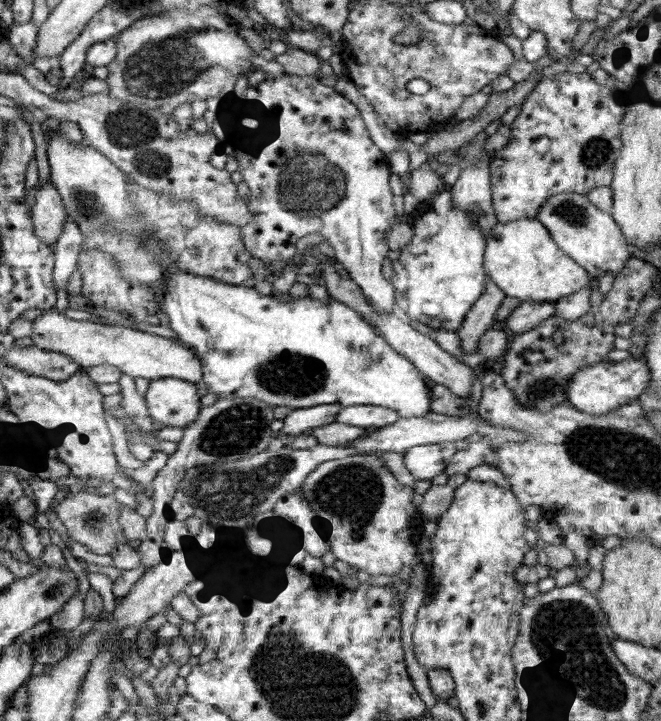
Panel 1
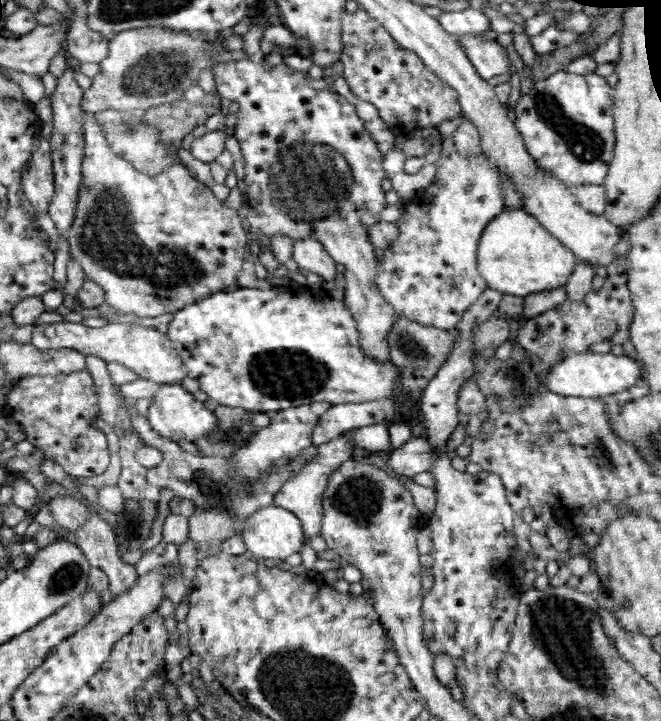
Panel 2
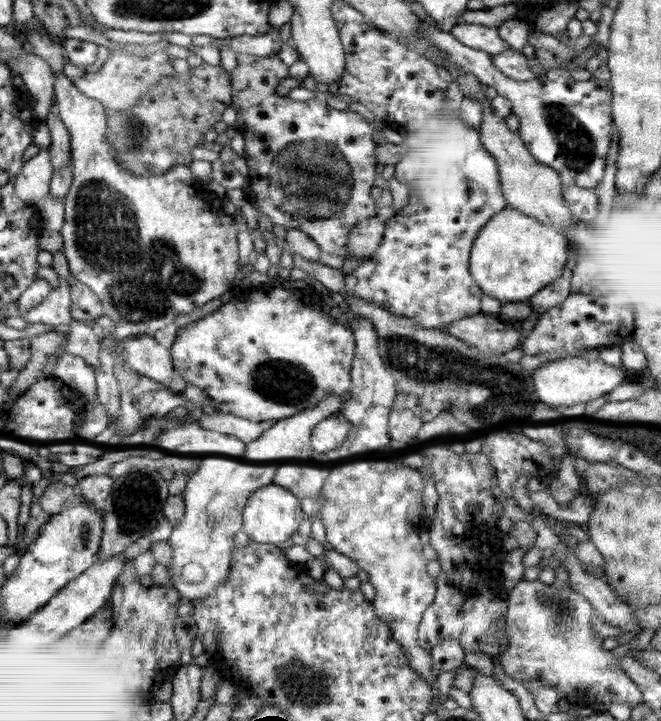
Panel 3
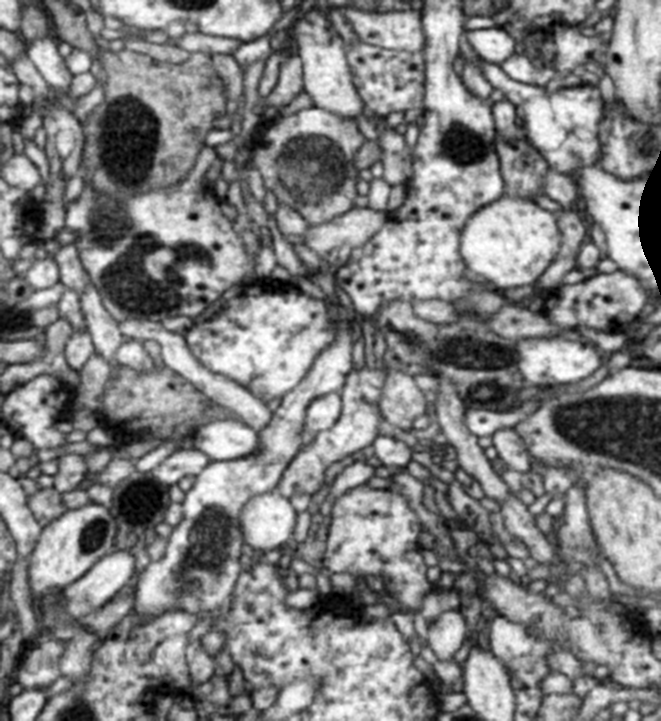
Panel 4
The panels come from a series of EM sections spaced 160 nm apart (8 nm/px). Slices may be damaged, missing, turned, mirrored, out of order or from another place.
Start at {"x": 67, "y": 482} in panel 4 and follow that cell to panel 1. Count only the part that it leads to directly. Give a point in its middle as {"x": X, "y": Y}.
{"x": 71, "y": 414}

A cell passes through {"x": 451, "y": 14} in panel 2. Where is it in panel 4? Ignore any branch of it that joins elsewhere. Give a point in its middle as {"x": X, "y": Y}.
{"x": 495, "y": 45}

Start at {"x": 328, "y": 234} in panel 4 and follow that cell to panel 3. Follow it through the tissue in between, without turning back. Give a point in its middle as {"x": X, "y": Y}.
{"x": 365, "y": 239}

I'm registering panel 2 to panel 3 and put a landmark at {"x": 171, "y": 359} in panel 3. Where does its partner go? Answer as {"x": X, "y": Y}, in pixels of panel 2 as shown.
{"x": 171, "y": 352}

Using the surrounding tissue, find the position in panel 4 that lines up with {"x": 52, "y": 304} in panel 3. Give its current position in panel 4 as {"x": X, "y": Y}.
{"x": 52, "y": 297}

